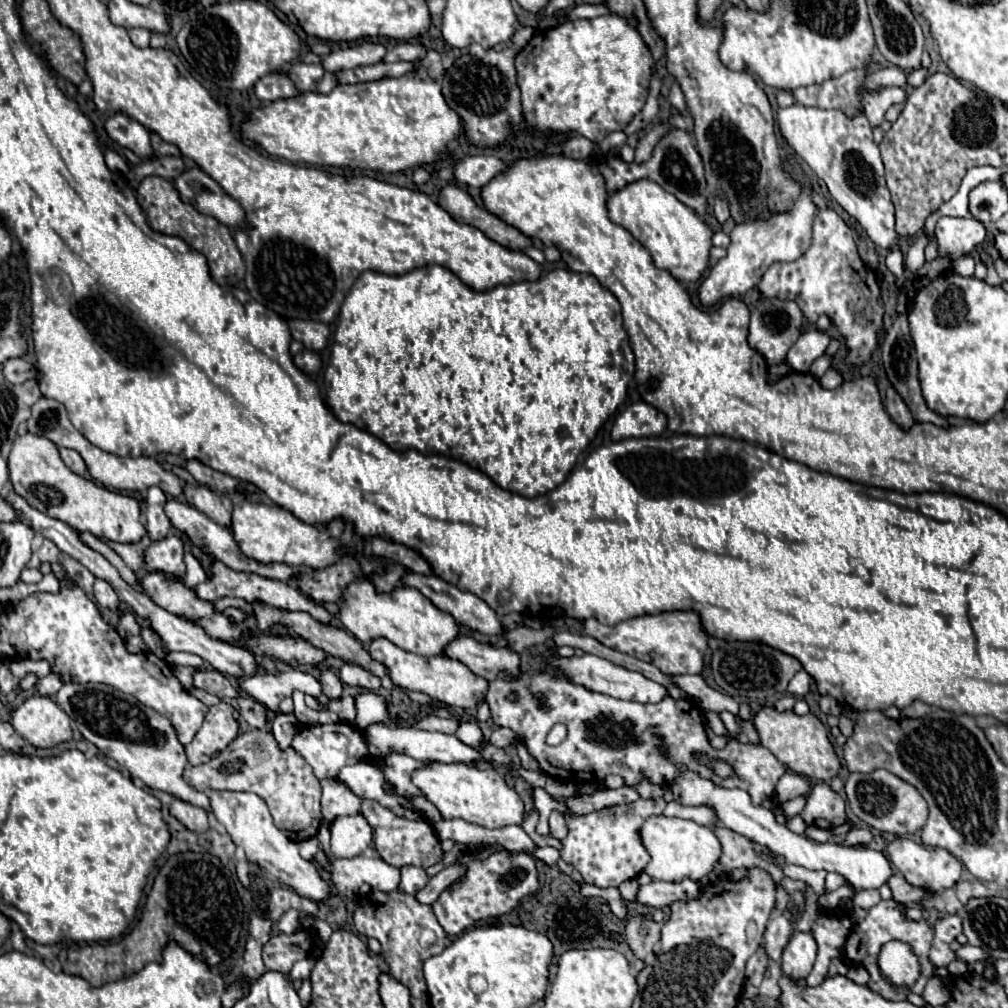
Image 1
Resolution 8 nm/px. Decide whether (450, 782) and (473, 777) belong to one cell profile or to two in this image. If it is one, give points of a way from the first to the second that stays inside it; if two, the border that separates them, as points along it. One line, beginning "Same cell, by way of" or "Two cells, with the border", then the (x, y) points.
Same cell, by way of (463, 774)

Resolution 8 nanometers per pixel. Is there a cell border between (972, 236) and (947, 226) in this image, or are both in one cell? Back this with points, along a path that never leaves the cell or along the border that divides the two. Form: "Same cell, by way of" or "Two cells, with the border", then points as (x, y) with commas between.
Same cell, by way of (970, 228)

